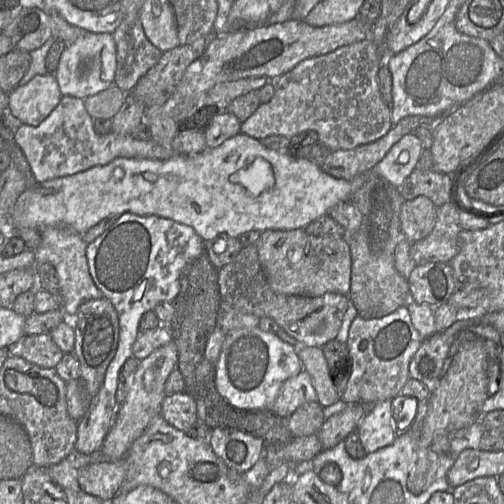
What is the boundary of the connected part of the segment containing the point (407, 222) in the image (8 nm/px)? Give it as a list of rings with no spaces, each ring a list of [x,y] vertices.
[[[425,196],[404,201],[400,210],[403,236],[411,244],[427,237],[435,226],[437,207]]]

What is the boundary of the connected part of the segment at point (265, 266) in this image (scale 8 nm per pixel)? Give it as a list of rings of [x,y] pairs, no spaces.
[[[304,229],[265,230],[257,242],[257,253],[262,270],[271,289],[283,295],[319,297],[325,293],[348,296],[351,281],[351,253],[348,244],[339,236],[314,236]]]

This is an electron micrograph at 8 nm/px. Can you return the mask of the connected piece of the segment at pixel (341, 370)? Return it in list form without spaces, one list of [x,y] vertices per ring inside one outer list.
[[[331,340],[321,347],[339,398],[342,397],[352,372],[352,360],[346,343]]]

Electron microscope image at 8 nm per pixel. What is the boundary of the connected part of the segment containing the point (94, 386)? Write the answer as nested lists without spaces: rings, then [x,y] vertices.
[[[105,297],[89,300],[80,305],[77,314],[71,317],[75,330],[73,355],[80,363],[80,378],[91,397],[95,397],[104,381],[106,370],[115,357],[120,339],[118,314],[113,304]]]

